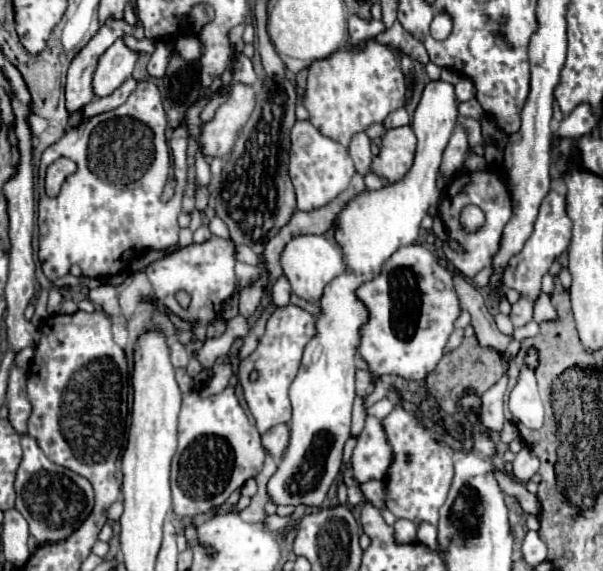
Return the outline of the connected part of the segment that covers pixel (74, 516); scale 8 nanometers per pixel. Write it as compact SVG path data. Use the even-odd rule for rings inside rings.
M22 434L22 448L24 456L16 476L16 510L26 518L30 534L40 544L46 540L64 540L88 518L90 510L94 508L92 484L72 470L50 462L40 450L36 438L30 438L30 434Z

